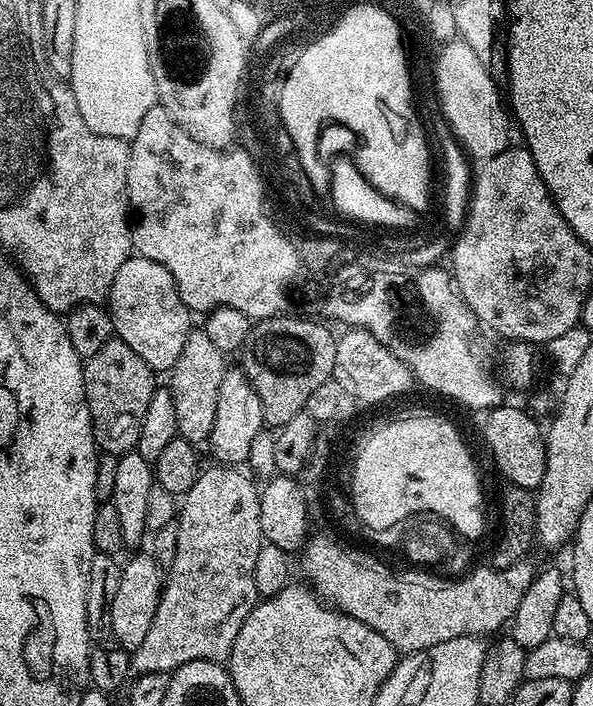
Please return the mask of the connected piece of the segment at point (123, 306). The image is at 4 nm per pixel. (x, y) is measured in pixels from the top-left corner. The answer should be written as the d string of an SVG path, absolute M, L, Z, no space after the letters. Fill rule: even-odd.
M139 254L129 256L118 274L114 274L106 307L112 313L113 333L160 374L167 373L178 362L186 338L194 331L193 313L182 302L170 270Z

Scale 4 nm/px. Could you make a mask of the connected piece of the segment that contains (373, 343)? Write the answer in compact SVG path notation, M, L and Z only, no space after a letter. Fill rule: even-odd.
M355 326L337 335L332 379L348 387L356 399L364 404L365 402L380 404L391 396L402 395L411 384L414 384L411 368L396 355L389 345L374 338L365 329Z

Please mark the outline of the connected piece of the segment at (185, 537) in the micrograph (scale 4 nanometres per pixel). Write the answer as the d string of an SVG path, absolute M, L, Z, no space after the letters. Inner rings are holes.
M236 466L205 467L198 482L184 493L178 508L177 553L174 562L167 569L162 584L158 610L154 622L142 646L131 653L132 672L167 672L181 668L186 662L195 660L227 661L232 654L234 638L242 630L242 622L252 613L258 603L258 593L254 582L254 561L262 543L260 534L260 493L257 485L252 485L253 477Z

